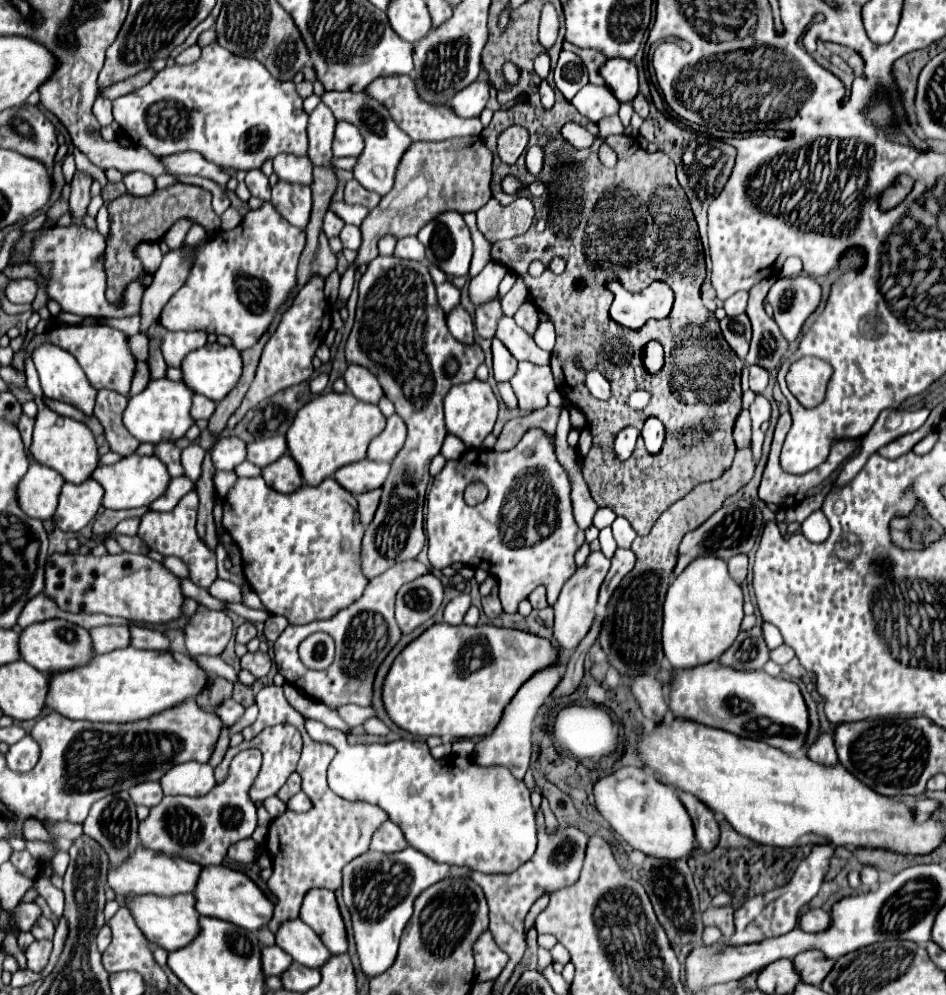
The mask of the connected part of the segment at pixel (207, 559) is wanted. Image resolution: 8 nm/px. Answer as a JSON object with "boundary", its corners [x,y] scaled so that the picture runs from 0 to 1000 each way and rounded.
{"boundary":[[[203,492],[199,494],[184,513],[180,515],[163,515],[156,513],[150,519],[150,527],[146,533],[146,539],[165,555],[171,559],[188,559],[199,567],[201,583],[211,591],[222,591],[222,587],[230,581],[228,577],[228,559],[226,555],[211,543],[207,535],[207,517],[209,517],[209,496]]]}

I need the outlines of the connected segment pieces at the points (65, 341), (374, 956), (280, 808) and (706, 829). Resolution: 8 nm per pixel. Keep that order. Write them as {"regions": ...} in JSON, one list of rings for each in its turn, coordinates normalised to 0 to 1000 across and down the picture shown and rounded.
{"regions":[[[[55,326],[53,330],[49,330],[49,334],[38,336],[27,350],[23,350],[23,352],[19,352],[15,356],[13,368],[19,374],[25,374],[25,362],[34,360],[36,350],[40,350],[47,344],[55,344],[55,346],[68,350],[70,354],[74,354],[82,362],[82,366],[91,374],[93,382],[103,392],[112,390],[112,392],[121,392],[121,394],[127,394],[127,396],[135,398],[137,384],[140,384],[140,378],[144,374],[144,360],[142,360],[140,352],[137,352],[135,338],[131,334],[127,334],[123,330],[116,330],[112,326],[85,326],[85,328]]],[[[433,850],[416,858],[389,854],[385,860],[378,860],[364,870],[362,901],[372,919],[381,973],[389,983],[404,979],[416,969],[423,939],[436,921],[436,909],[440,901],[452,890],[465,886],[474,872],[474,868],[463,868]]],[[[285,800],[285,802],[279,806],[279,810],[281,810],[281,814],[285,816],[285,820],[288,820],[288,822],[296,820],[296,818],[302,814],[302,808],[300,808],[294,800]]],[[[715,794],[715,796],[717,796],[717,802],[721,804],[721,808],[725,810],[727,818],[732,820],[738,852],[744,856],[755,854],[755,850],[759,848],[759,842],[761,842],[761,834],[759,834],[755,816],[746,808],[742,808],[736,800],[732,800],[727,796],[719,796],[719,794]]]]}

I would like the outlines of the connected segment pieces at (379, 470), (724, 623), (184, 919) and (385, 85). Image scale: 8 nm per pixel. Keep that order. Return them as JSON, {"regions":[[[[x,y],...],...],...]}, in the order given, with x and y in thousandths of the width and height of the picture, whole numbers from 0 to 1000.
{"regions":[[[[383,462],[383,464],[374,464],[370,468],[359,470],[353,476],[353,480],[362,490],[366,490],[374,498],[378,498],[378,496],[391,494],[395,490],[402,490],[406,486],[410,474],[412,474],[412,466]]],[[[742,559],[710,585],[702,604],[700,649],[712,673],[734,671],[759,663],[778,643],[786,621],[786,599],[782,587],[770,577],[767,563]]],[[[190,898],[190,901],[135,901],[131,903],[131,911],[137,915],[144,931],[150,935],[150,939],[169,953],[182,957],[199,947],[203,947],[211,935],[209,931],[209,917],[205,913],[205,898]]],[[[433,76],[400,78],[397,82],[393,82],[387,88],[387,92],[393,98],[402,101],[404,105],[408,105],[408,109],[412,111],[414,119],[419,121],[419,125],[431,137],[436,137],[436,141],[471,141],[471,139],[484,139],[484,137],[505,137],[510,133],[510,125],[507,125],[505,119],[490,121],[490,119],[484,119],[476,111],[476,107],[459,107],[459,105],[452,105],[452,103],[444,101]]]]}

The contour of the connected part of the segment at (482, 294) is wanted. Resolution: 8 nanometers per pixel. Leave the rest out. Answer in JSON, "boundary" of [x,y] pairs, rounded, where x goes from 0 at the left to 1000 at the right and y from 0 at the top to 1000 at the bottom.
{"boundary":[[[518,263],[503,279],[497,281],[495,293],[497,293],[497,302],[501,308],[510,308],[518,302],[522,302],[522,295],[526,295],[526,287],[531,283],[531,279],[535,277],[535,269],[531,265]]]}

